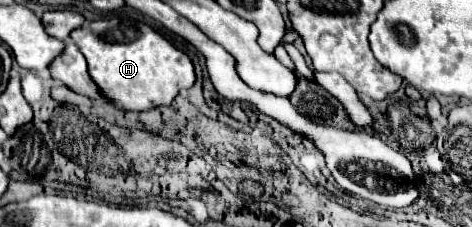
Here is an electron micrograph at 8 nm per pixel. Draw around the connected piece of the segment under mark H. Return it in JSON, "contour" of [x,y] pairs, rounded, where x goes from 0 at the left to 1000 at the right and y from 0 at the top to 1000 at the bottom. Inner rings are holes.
{"contour":[[[273,70],[180,97],[150,141],[150,167],[176,229],[193,344],[210,370],[214,405],[265,485],[303,493],[341,458],[358,467],[388,388],[396,396],[413,370],[409,264],[350,150]]]}

